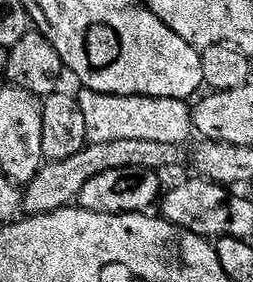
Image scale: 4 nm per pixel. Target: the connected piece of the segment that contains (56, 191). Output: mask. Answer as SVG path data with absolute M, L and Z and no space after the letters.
M120 139L108 143L90 143L76 155L68 159L50 161L26 186L22 193L22 209L29 216L39 217L71 208L81 198L84 187L96 175L104 171L116 171L128 167L151 169L161 174L165 169L174 169L186 161L187 150L176 143L155 143L149 139Z

